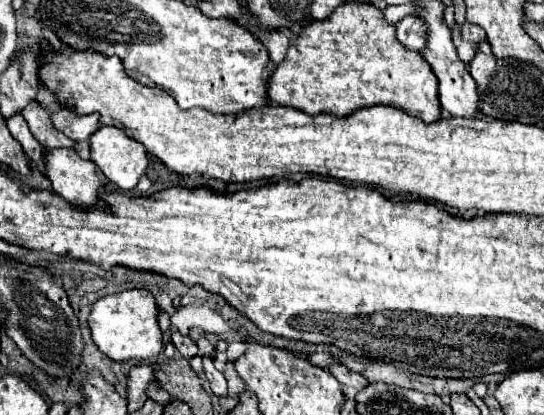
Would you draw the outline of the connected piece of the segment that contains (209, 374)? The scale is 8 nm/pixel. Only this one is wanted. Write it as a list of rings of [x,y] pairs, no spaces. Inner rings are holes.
[[[204,356],[204,374],[206,378],[210,380],[210,388],[216,396],[226,396],[226,378],[222,372],[218,372],[212,364],[212,358],[210,356]]]

